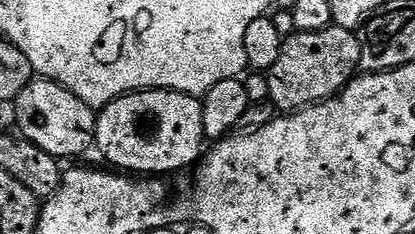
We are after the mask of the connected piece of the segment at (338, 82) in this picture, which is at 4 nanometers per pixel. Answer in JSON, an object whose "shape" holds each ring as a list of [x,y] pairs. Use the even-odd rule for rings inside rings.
{"shape":[[[331,26],[319,32],[299,32],[285,37],[280,58],[276,58],[276,66],[272,66],[268,73],[268,90],[270,103],[279,113],[289,114],[300,108],[307,108],[309,104],[318,104],[321,100],[329,100],[338,95],[351,80],[354,79],[362,63],[362,41],[351,29]]]}

